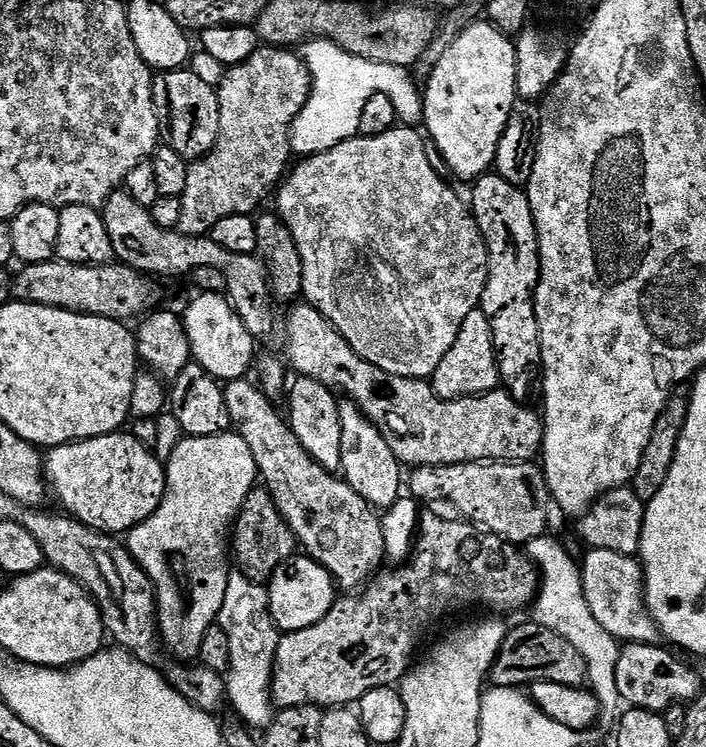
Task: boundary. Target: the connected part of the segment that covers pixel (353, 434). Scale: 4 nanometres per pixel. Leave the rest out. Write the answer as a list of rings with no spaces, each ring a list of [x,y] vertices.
[[[344,400],[339,403],[339,425],[342,449],[340,470],[356,494],[378,510],[389,508],[402,495],[402,465],[385,436],[367,419],[355,403]]]

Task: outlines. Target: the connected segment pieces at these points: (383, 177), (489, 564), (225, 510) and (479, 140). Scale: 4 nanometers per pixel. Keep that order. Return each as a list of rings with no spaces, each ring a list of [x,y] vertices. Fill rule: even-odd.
[[[397,126],[386,134],[377,136],[357,134],[351,140],[342,142],[330,150],[301,159],[300,165],[287,173],[286,179],[278,188],[278,196],[280,192],[278,215],[293,235],[302,258],[303,299],[313,304],[337,328],[342,338],[350,342],[350,346],[363,360],[374,362],[374,366],[390,374],[413,376],[415,380],[430,378],[438,370],[442,358],[446,358],[450,346],[454,346],[454,338],[458,338],[458,330],[462,330],[466,314],[479,309],[480,299],[488,281],[488,247],[480,228],[476,225],[471,207],[465,201],[463,204],[459,194],[443,180],[445,177],[436,172],[434,166],[430,166],[429,145],[425,137],[421,136],[414,129],[403,126]]]
[[[425,511],[420,517],[418,525],[418,535],[414,541],[414,547],[407,561],[399,566],[393,567],[393,572],[381,571],[379,575],[368,581],[366,587],[359,593],[360,596],[355,600],[355,595],[348,594],[345,598],[337,599],[336,604],[328,611],[326,618],[319,620],[314,626],[306,626],[306,630],[297,632],[285,632],[281,635],[278,646],[274,649],[274,663],[272,664],[272,702],[277,709],[297,708],[303,704],[315,704],[321,710],[327,710],[333,706],[352,706],[355,705],[370,690],[375,688],[386,688],[399,685],[400,681],[408,674],[408,669],[413,667],[414,659],[412,655],[416,652],[416,647],[420,644],[420,639],[431,630],[432,624],[436,624],[447,612],[460,612],[463,608],[472,608],[475,604],[481,604],[484,608],[489,608],[489,613],[504,614],[500,612],[520,612],[533,607],[533,601],[540,591],[541,576],[532,562],[529,554],[521,550],[517,545],[510,544],[500,536],[493,536],[487,531],[481,530],[477,525],[463,519],[443,520],[434,513]]]
[[[229,430],[220,436],[190,436],[184,438],[174,450],[173,456],[166,461],[166,475],[168,478],[166,490],[158,510],[154,510],[154,514],[150,514],[150,518],[146,518],[146,522],[142,522],[137,528],[127,533],[126,547],[128,553],[140,564],[140,569],[152,579],[152,585],[156,588],[156,622],[160,625],[160,639],[165,649],[177,661],[192,662],[199,657],[202,637],[206,635],[206,630],[210,630],[210,626],[220,619],[222,602],[226,598],[226,586],[230,575],[230,533],[233,531],[236,515],[242,510],[242,502],[252,493],[253,488],[257,487],[258,473],[254,462],[254,454],[250,454],[250,446],[246,446],[246,442],[241,436],[237,436],[235,431]]]
[[[477,22],[470,25],[442,60],[430,68],[428,89],[422,92],[424,124],[431,143],[439,150],[447,171],[453,172],[460,180],[475,182],[485,175],[496,163],[496,151],[508,125],[512,108],[518,102],[516,92],[516,45],[509,37],[503,36],[493,24]]]

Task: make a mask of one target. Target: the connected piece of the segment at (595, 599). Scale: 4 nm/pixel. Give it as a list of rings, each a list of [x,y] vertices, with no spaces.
[[[614,550],[585,551],[581,578],[590,611],[598,623],[619,642],[654,644],[661,639],[660,627],[648,612],[644,601],[644,569],[636,556],[614,554]]]

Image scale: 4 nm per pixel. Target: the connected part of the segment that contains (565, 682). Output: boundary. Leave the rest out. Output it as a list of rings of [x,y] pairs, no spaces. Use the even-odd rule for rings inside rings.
[[[533,622],[508,628],[504,644],[490,673],[490,680],[498,688],[519,689],[520,684],[531,686],[538,682],[558,682],[562,686],[585,687],[588,679],[588,664],[561,635],[546,626]]]

